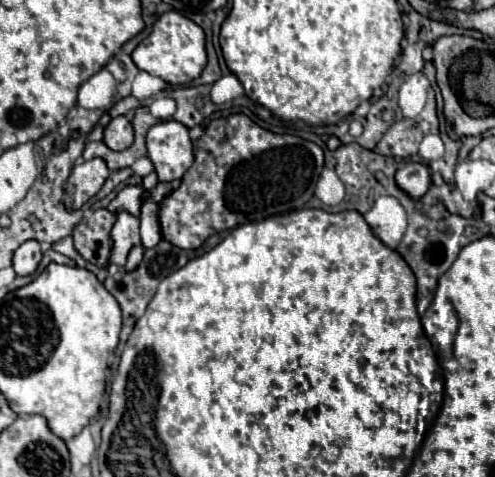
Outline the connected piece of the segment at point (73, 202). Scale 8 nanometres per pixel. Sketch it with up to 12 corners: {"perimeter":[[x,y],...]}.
{"perimeter":[[101,158],[75,164],[65,186],[67,210],[101,190],[109,168]]}

